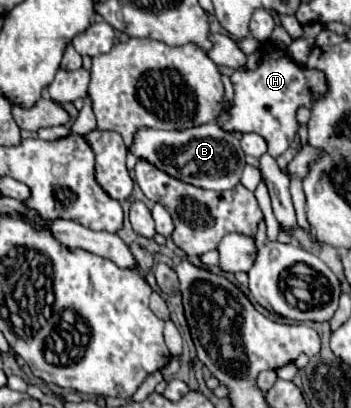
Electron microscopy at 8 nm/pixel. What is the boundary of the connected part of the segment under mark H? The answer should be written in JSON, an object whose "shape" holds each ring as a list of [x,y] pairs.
{"shape":[[[268,41],[266,53],[256,71],[236,71],[230,79],[234,85],[234,105],[230,109],[230,119],[218,123],[226,131],[262,135],[268,143],[268,154],[272,157],[282,155],[290,147],[298,131],[296,109],[300,105],[310,105],[312,97],[318,97],[326,91],[324,75],[320,71],[294,63],[272,41]]]}

